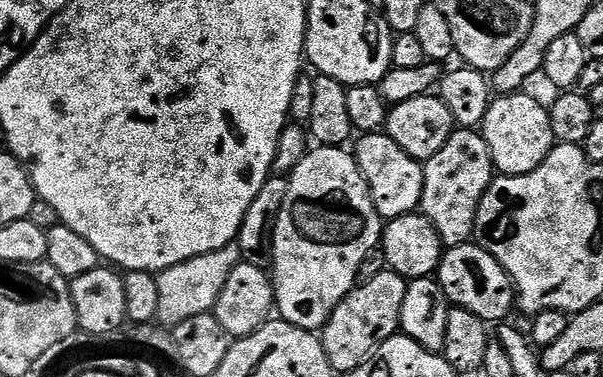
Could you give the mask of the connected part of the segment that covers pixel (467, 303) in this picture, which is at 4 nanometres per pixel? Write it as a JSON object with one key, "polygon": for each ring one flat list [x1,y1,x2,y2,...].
{"polygon":[[477,244,449,247,438,265,436,280,446,293,446,298,457,309,472,312,487,324,498,324,509,319,506,317,510,309,515,309,516,291,510,274,485,248]]}

